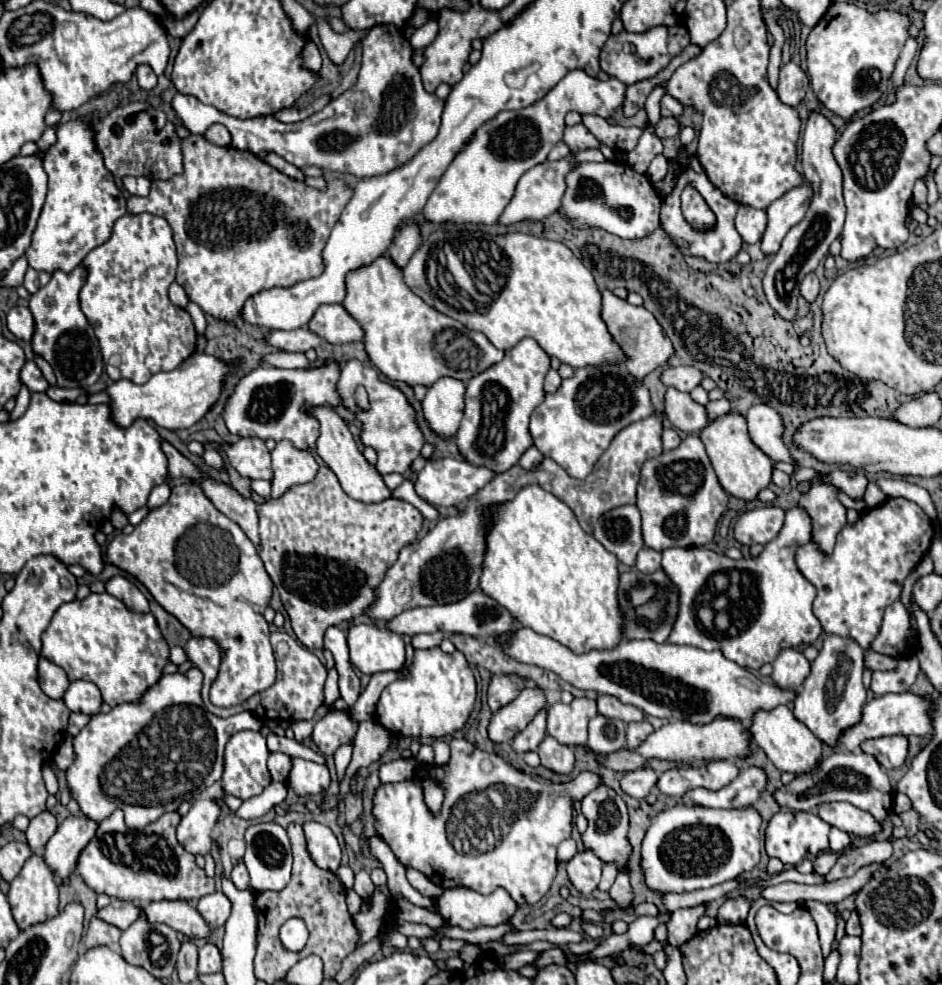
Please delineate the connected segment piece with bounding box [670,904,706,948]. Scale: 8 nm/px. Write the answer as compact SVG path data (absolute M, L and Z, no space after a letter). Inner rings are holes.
M698 904L698 906L692 906L692 908L680 908L672 914L672 920L670 920L670 926L672 926L672 944L678 948L678 940L688 940L690 936L696 934L696 922L698 922L698 916L706 912L706 904Z

